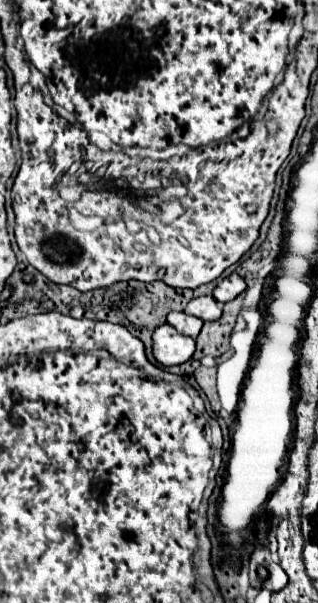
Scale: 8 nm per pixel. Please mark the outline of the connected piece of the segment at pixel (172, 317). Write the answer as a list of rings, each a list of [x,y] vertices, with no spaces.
[[[172,311],[172,313],[168,313],[168,323],[170,323],[172,327],[176,327],[178,333],[190,335],[192,339],[196,339],[198,333],[200,333],[200,329],[202,329],[202,319],[190,317],[190,315],[182,313],[182,311]]]

